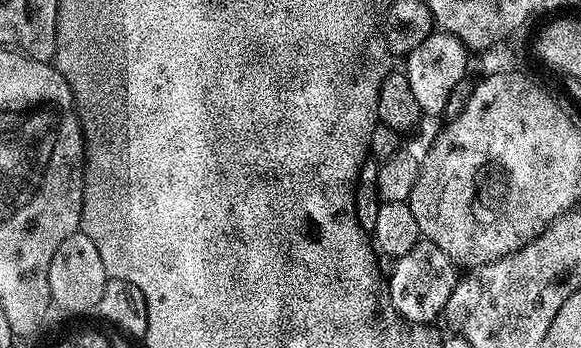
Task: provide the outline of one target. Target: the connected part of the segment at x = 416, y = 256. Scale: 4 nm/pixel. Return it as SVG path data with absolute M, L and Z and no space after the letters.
M421 240L407 251L407 255L397 258L396 270L391 278L387 280L389 287L389 298L403 315L403 319L410 325L433 325L434 322L444 314L447 307L447 299L451 299L451 291L455 291L459 280L458 266L453 264L435 243Z

